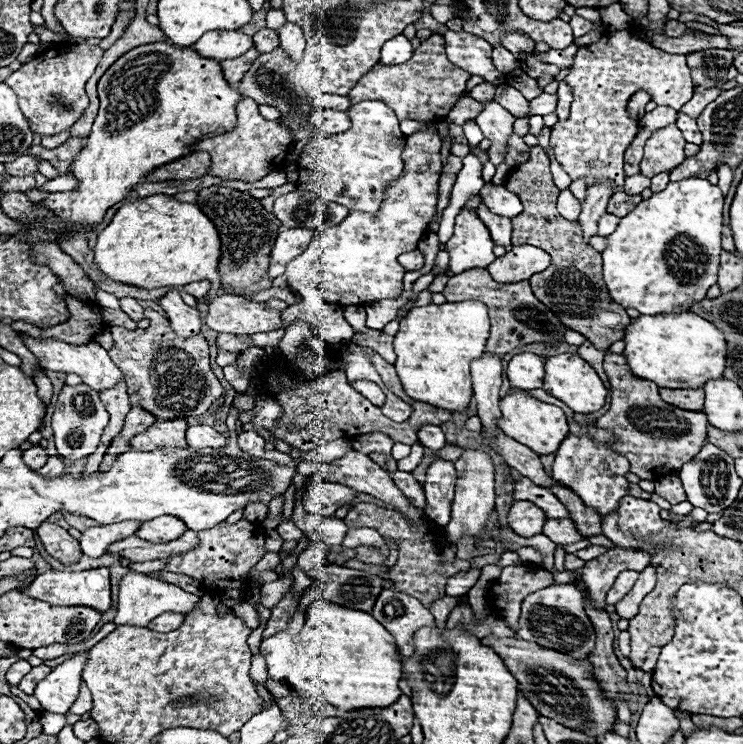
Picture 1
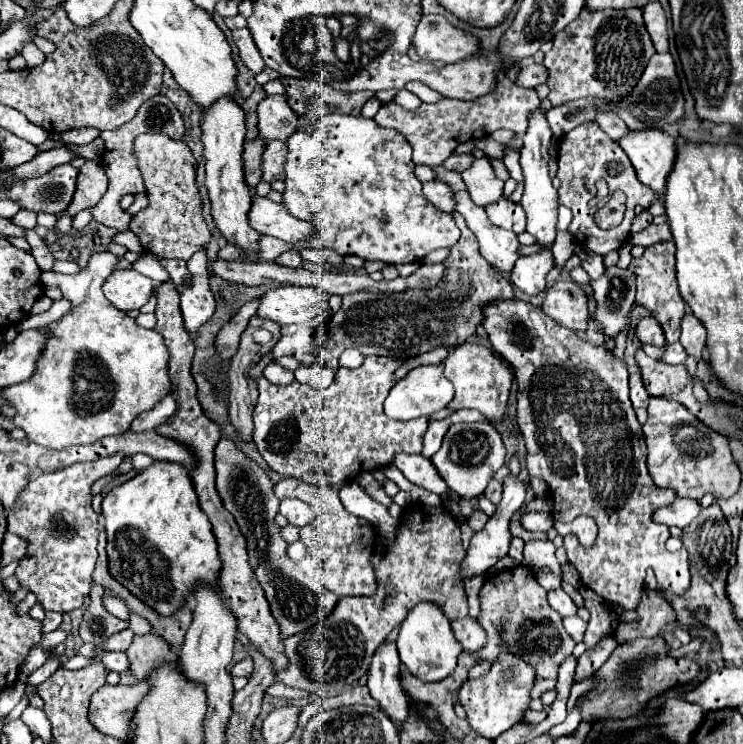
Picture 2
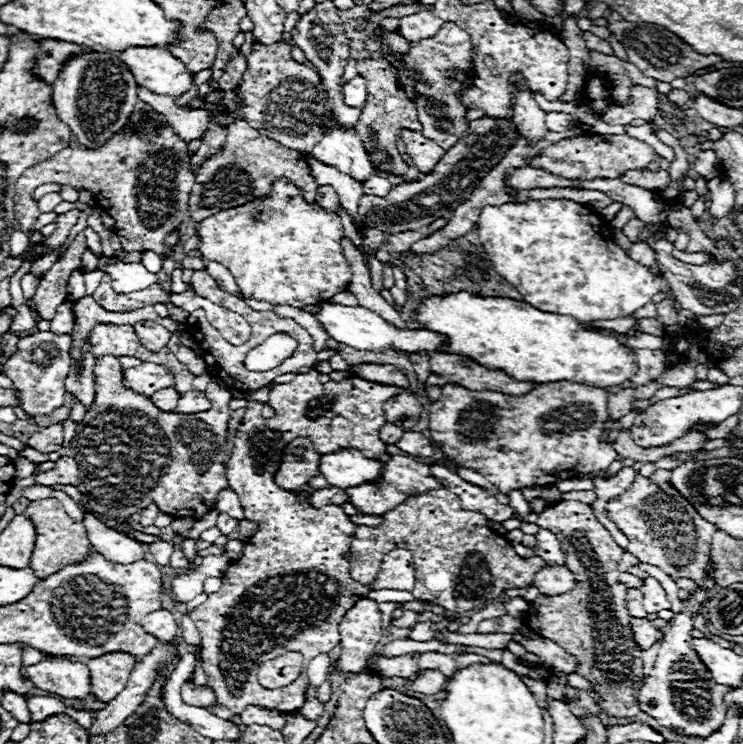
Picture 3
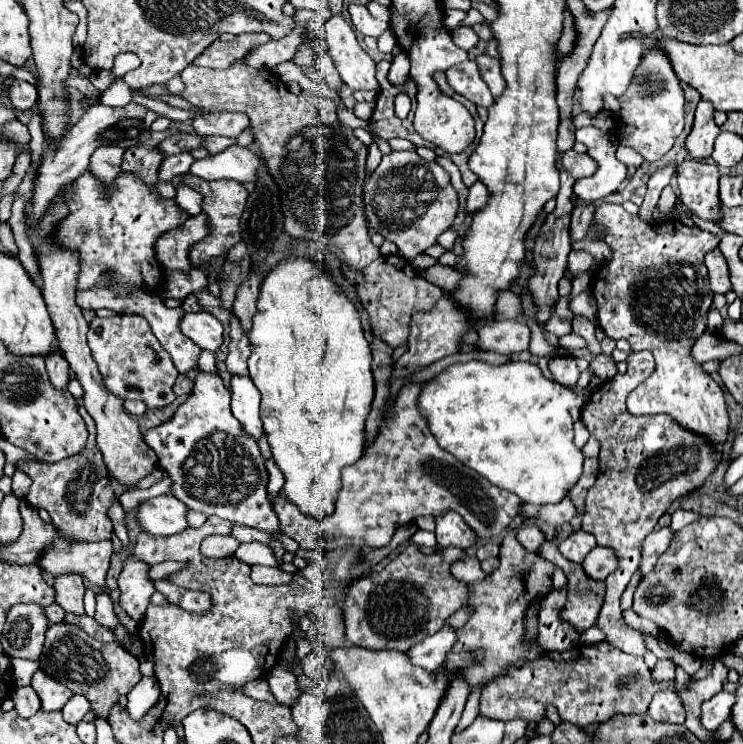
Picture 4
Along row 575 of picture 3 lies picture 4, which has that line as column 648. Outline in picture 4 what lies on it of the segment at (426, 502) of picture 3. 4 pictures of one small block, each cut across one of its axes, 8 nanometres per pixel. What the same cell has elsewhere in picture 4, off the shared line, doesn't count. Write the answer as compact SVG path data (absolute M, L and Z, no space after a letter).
M630 352L626 374L616 374L602 388L592 392L588 404L582 408L584 426L600 442L598 476L586 496L582 530L590 532L600 546L612 548L620 560L618 570L606 578L606 598L596 628L606 634L608 644L634 656L642 656L646 646L642 634L634 632L624 622L620 596L640 564L642 542L654 532L658 518L672 506L672 502L698 490L722 462L720 450L706 436L686 430L672 416L632 416L626 410L624 404L628 394L652 372L654 360L650 352Z

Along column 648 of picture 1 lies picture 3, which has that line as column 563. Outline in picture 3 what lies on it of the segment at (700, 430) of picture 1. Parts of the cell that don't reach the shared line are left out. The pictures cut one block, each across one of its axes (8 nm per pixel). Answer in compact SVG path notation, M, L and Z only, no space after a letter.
M548 382L548 384L540 384L540 388L532 390L528 396L524 398L516 398L516 396L508 396L508 394L500 394L500 392L490 392L490 390L468 390L462 388L458 384L446 384L442 388L442 396L430 404L430 438L432 442L440 448L440 452L444 454L446 460L456 460L462 468L472 468L476 472L480 472L488 482L496 484L500 488L502 494L506 494L508 490L514 488L526 488L526 486L550 486L556 484L560 480L568 480L568 478L576 478L576 474L584 472L584 474L598 474L600 470L606 470L612 460L618 458L616 450L604 442L600 442L600 436L604 432L604 424L608 420L608 412L606 412L606 400L608 400L608 392L602 388L594 388L594 386L586 386L586 384L576 384L576 382Z

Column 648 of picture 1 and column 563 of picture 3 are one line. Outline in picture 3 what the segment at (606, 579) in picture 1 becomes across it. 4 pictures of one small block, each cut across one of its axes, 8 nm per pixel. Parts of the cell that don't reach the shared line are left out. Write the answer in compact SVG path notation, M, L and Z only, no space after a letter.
M540 530L536 534L534 552L536 552L536 556L544 558L550 564L564 564L564 552L560 548L560 540L550 530Z

